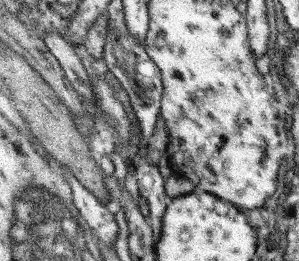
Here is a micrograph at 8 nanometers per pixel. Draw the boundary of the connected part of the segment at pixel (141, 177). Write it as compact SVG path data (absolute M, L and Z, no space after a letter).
M141 151L141 154L142 163L136 170L137 184L141 195L151 205L151 217L149 220L155 233L155 245L158 245L158 241L162 237L163 215L172 202L172 198L167 194L164 177L162 177L160 169L154 163L150 163L145 151Z

